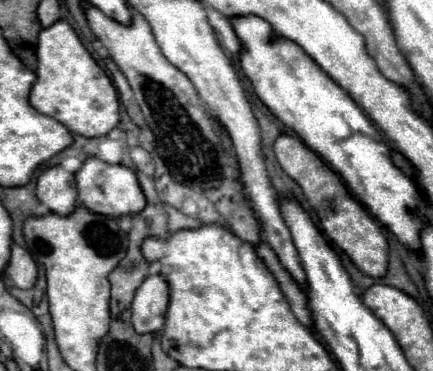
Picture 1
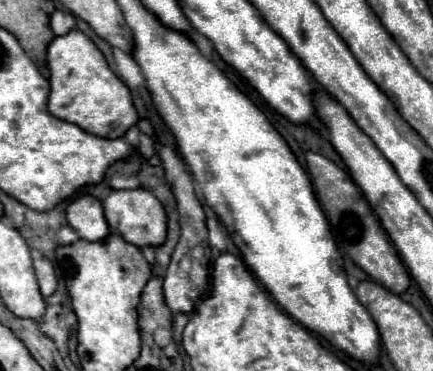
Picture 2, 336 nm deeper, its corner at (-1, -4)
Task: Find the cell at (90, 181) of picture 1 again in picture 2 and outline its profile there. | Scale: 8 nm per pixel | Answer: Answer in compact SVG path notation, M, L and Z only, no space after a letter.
M137 188L137 190L113 190L105 202L105 218L109 222L111 232L119 234L125 242L137 246L137 248L145 248L145 246L161 246L167 238L167 216L165 210L161 206L161 202L145 188Z

